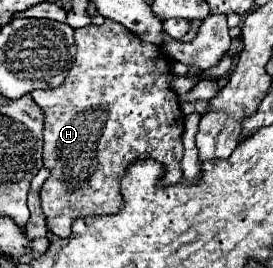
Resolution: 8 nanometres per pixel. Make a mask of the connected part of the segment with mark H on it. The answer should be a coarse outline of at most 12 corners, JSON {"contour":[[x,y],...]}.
{"contour":[[74,31],[44,111],[48,229],[122,207],[142,155],[182,179],[184,113],[160,45]]}

